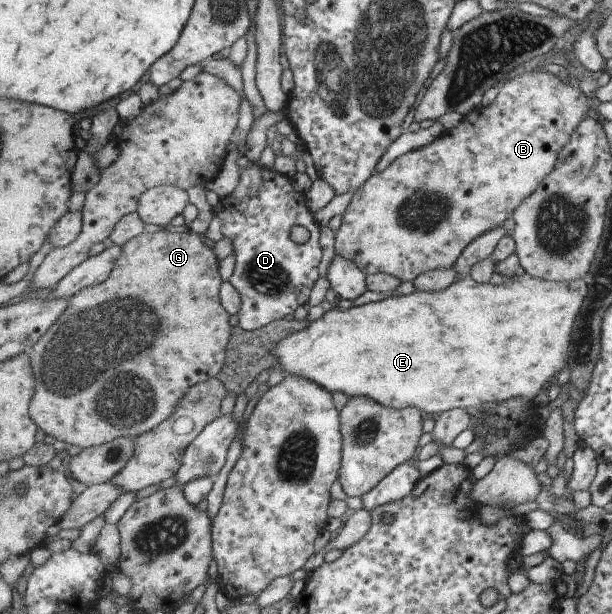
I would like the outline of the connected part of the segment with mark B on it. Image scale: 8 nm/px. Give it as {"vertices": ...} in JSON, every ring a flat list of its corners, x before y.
{"vertices":[[544,70,510,78,499,87,498,96,490,106,482,105,464,115,457,128,395,159,356,193,337,231,337,254,356,262,369,276,392,274,402,282,415,283,428,270,455,266,474,238,482,237,484,232,498,228,506,218,512,217,518,204,554,170,558,154,568,144,576,126,590,114,591,104,580,88]]}

